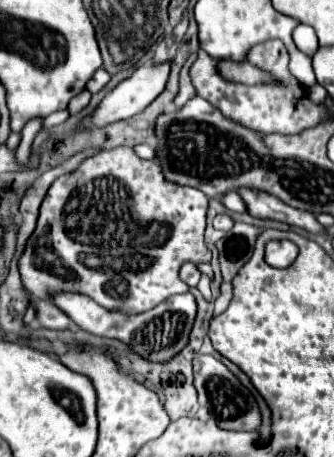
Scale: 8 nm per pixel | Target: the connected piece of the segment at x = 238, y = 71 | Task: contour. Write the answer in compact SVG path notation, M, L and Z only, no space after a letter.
M220 62L218 64L220 74L228 80L242 82L242 84L280 84L278 78L274 78L270 72L260 70L258 66L252 66L250 62L244 62L242 66L234 66L234 62Z

